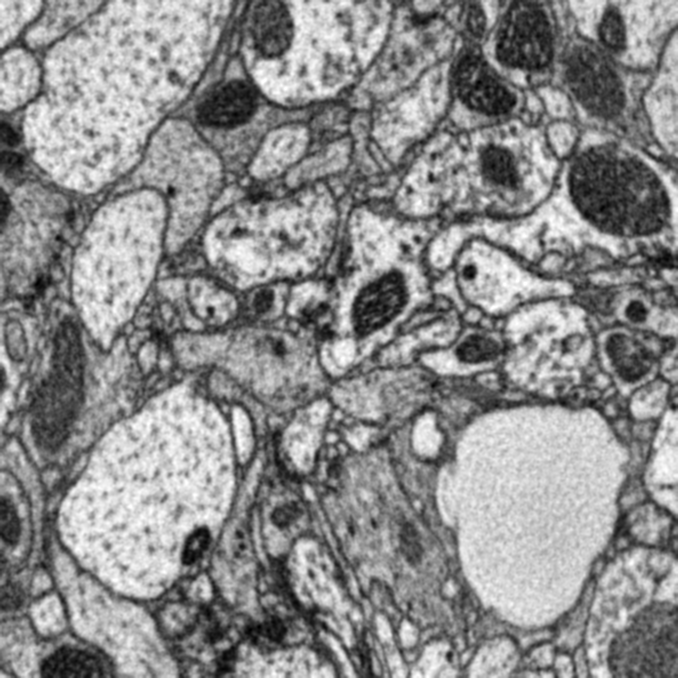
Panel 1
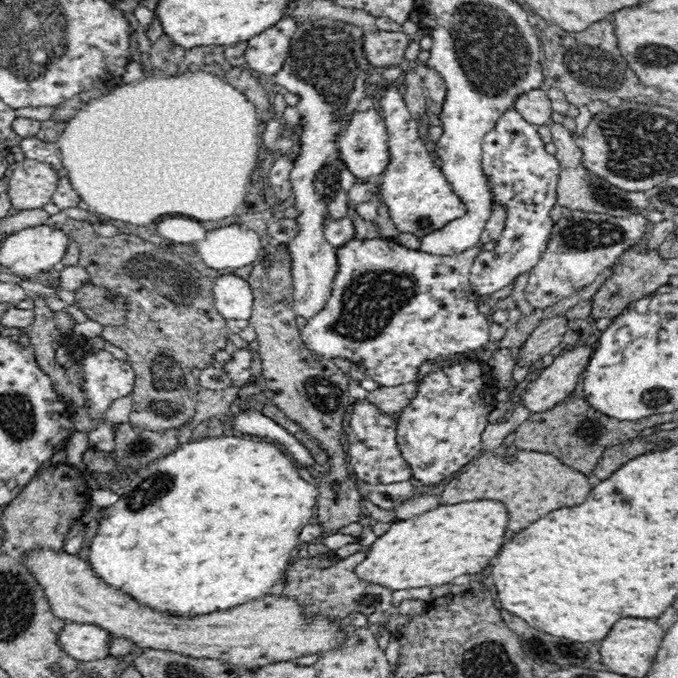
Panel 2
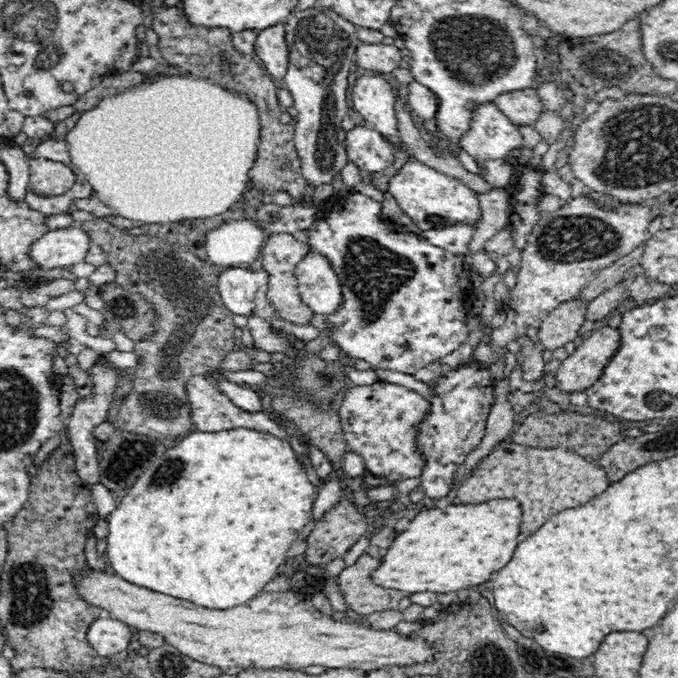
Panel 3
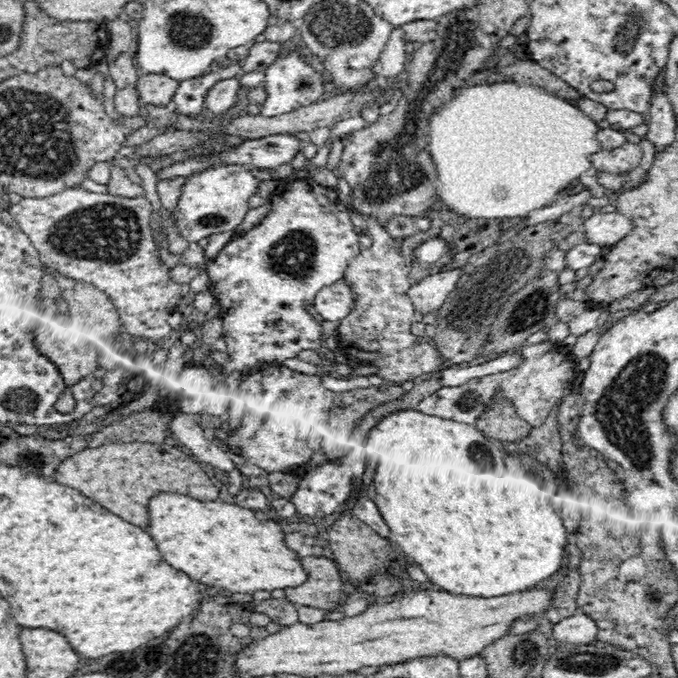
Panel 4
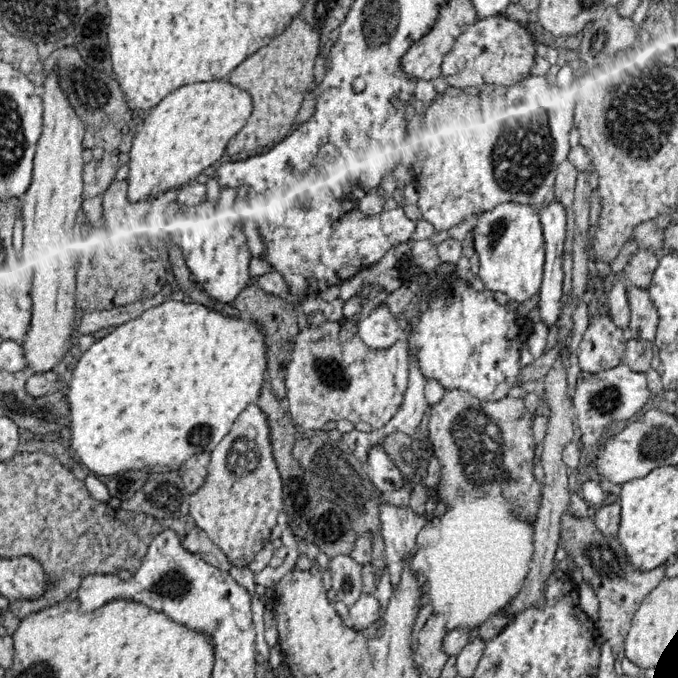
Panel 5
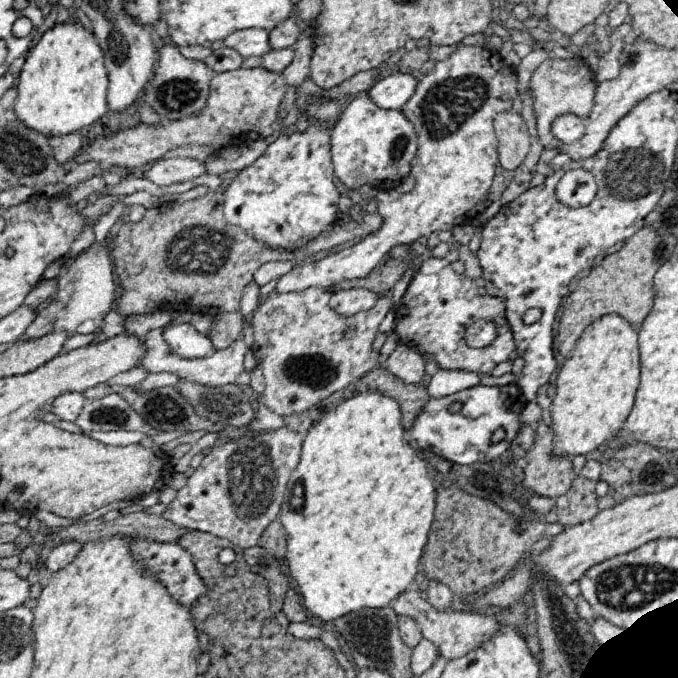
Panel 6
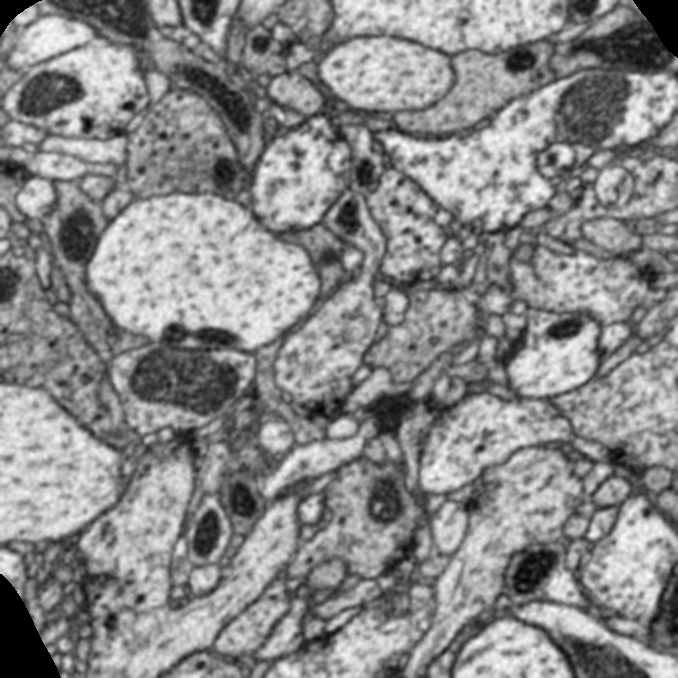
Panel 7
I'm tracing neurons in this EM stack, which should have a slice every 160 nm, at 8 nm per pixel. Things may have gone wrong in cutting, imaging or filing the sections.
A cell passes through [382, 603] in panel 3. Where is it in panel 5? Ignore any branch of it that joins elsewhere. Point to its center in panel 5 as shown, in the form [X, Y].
[120, 218]

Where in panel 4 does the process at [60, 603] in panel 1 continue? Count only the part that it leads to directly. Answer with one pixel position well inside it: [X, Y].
[576, 630]

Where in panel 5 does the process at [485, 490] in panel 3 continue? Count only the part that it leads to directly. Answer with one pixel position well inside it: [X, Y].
[277, 76]

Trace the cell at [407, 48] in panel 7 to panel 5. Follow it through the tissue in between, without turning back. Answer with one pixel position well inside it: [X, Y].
[190, 128]

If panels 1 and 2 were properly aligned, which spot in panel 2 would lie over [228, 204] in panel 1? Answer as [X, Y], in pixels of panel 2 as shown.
[475, 450]

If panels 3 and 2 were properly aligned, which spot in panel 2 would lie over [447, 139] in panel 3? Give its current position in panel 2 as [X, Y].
[464, 131]

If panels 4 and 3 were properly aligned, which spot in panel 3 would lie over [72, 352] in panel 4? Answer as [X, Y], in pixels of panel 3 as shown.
[609, 352]

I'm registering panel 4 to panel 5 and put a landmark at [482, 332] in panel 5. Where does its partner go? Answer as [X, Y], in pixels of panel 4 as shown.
[279, 209]

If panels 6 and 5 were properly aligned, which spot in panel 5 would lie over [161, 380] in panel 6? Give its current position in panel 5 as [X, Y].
[373, 513]

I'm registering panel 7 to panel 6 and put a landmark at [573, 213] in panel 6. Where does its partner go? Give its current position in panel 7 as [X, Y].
[527, 157]

